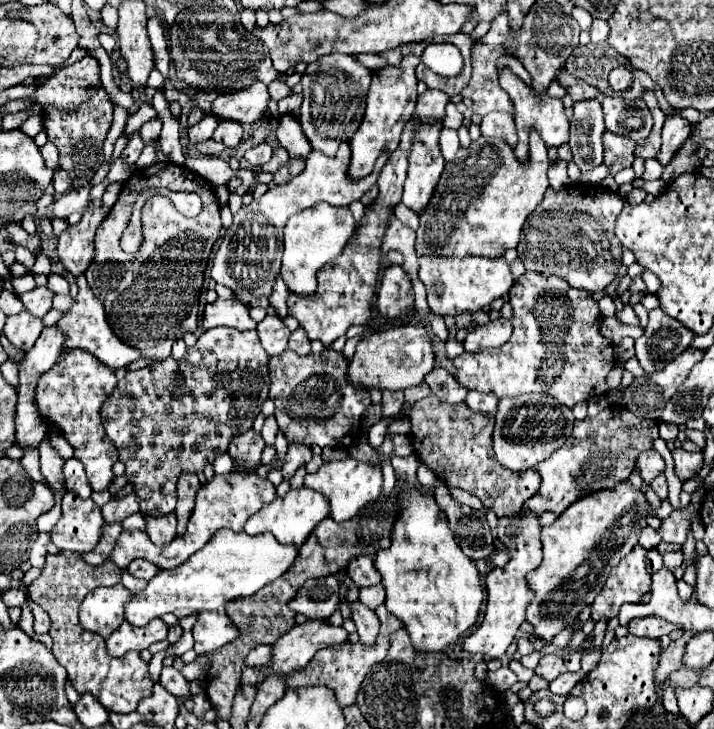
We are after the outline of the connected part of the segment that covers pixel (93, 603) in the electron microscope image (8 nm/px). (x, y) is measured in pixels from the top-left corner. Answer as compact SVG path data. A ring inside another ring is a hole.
M120 583L114 587L96 587L80 605L80 625L104 639L110 637L124 623L124 603L130 597L130 591Z

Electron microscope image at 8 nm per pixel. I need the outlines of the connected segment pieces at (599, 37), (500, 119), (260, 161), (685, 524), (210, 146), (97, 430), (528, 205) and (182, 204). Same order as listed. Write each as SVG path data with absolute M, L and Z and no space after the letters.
M594 19L594 23L592 23L592 31L590 31L590 37L592 37L592 43L602 43L602 41L606 41L608 39L608 33L610 33L610 29L608 29L608 23L602 19Z
M488 113L482 117L480 123L484 137L500 137L502 141L508 141L512 149L516 147L516 127L514 119L508 113Z
M260 143L260 145L252 147L250 151L246 151L244 157L248 159L248 163L260 167L260 165L264 165L264 163L270 161L270 157L272 157L272 147L270 147L268 143Z
M688 505L686 509L680 509L680 511L672 511L672 513L662 521L662 525L660 525L660 529L658 529L662 541L684 545L686 535L688 535L690 525L692 525L692 513L694 513L694 507L692 507L692 505Z
M204 141L204 143L198 143L196 145L196 149L198 149L198 153L202 153L202 155L210 155L210 157L216 157L216 155L222 155L224 151L226 151L226 147L224 145L220 145L220 143L216 143L216 141Z
M76 349L62 357L62 361L58 361L48 373L44 373L36 389L36 403L40 415L46 423L60 427L62 435L74 447L74 457L84 463L88 483L94 491L108 489L114 477L112 465L118 461L118 451L112 441L108 441L100 421L100 407L112 393L114 385L116 377L110 367L96 361L90 353Z
M536 131L530 135L530 163L522 165L514 151L496 141L494 145L484 147L466 147L456 153L452 161L446 163L442 177L438 181L438 189L432 195L432 201L426 205L424 213L420 213L420 227L416 229L416 253L418 255L438 255L438 257L488 257L496 259L506 253L506 249L514 249L520 241L520 231L526 217L540 205L544 199L544 191L548 187L548 155L546 145L538 137Z
M158 189L158 193L168 197L172 201L172 205L176 207L176 211L182 213L184 217L196 217L202 209L202 201L196 193L174 193L168 189Z

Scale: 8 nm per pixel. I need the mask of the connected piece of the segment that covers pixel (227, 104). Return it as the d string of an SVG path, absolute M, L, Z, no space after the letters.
M254 81L246 91L236 91L232 95L218 95L210 107L210 113L218 121L238 121L254 123L260 119L260 113L268 107L268 87L260 81Z

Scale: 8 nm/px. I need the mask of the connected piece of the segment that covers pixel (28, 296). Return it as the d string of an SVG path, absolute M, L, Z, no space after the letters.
M36 287L32 291L26 291L20 295L20 301L24 303L24 309L32 313L34 317L44 317L52 307L54 293L48 287Z

